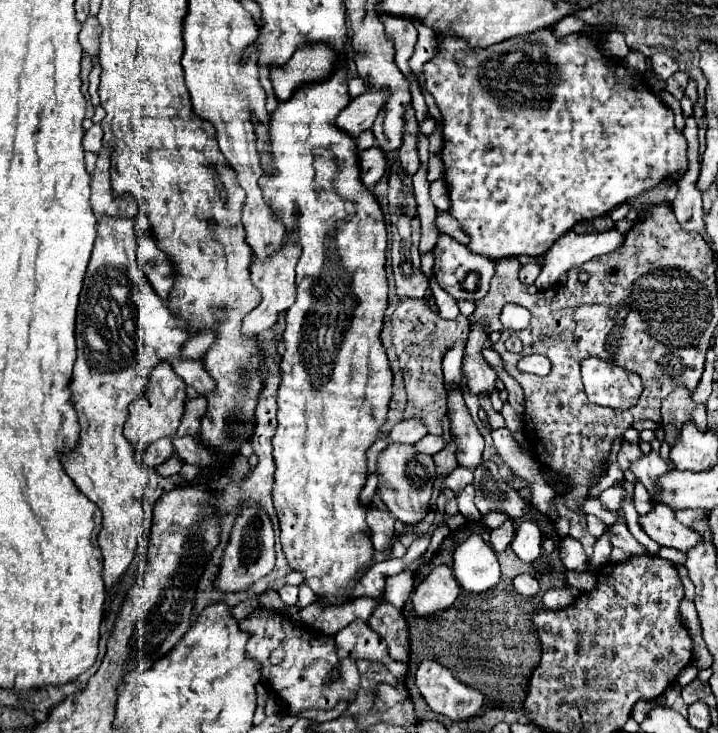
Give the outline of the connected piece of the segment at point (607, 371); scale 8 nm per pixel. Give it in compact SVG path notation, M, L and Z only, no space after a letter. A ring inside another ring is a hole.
M585 357L581 361L581 375L589 401L603 407L629 409L639 401L643 391L637 373L601 357Z

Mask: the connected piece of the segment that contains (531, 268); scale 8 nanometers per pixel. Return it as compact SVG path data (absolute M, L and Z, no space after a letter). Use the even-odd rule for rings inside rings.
M527 263L527 265L523 265L521 271L519 271L519 279L521 279L521 283L531 285L531 283L537 279L537 273L539 273L539 271L541 271L541 269L539 269L537 263Z

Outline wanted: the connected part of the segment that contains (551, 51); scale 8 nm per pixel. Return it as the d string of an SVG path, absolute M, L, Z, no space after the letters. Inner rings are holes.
M551 29L533 31L491 47L471 47L463 37L447 35L441 43L439 53L425 63L425 89L435 97L437 107L443 115L443 151L441 159L445 163L445 185L451 191L451 215L467 229L471 235L471 243L467 245L473 253L485 255L489 259L501 257L541 257L545 255L557 237L565 235L575 223L585 219L595 219L607 215L613 207L629 201L631 197L653 189L659 181L667 177L681 175L687 169L687 141L675 129L675 115L669 107L665 107L645 85L641 77L629 77L627 69L607 59L603 47L599 43L587 41L581 35L569 35L565 39L555 39Z

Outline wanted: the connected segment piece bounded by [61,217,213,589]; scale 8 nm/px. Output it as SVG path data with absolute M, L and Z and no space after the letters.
M105 217L99 223L79 299L75 329L77 361L69 385L81 423L81 439L71 455L61 457L67 475L103 513L99 549L103 553L103 581L107 589L125 573L138 544L146 538L141 497L147 487L147 467L137 461L133 445L123 437L129 405L143 393L143 383L135 383L135 379L147 375L159 361L169 361L175 373L187 385L195 387L199 395L213 391L213 379L203 363L181 355L181 347L189 341L191 331L177 325L163 299L141 271L135 259L137 235L133 225L133 219L119 217Z

